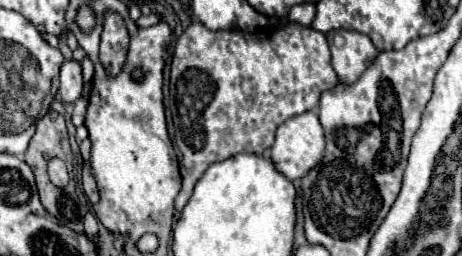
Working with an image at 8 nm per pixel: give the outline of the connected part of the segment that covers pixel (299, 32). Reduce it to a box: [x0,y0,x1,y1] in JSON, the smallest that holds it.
[170,22,338,214]

